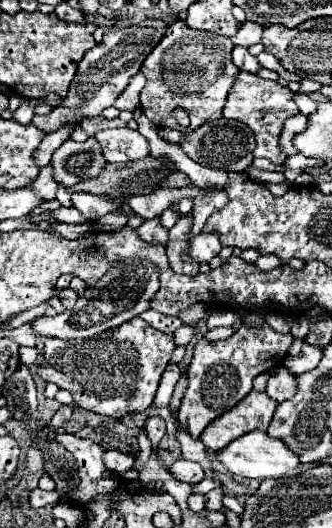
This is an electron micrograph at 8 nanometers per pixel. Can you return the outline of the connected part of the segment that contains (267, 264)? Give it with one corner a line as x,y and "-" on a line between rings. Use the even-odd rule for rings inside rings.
261,255
257,261
255,261
255,267
259,271
271,271
275,267
279,267
279,259
275,259
273,255

